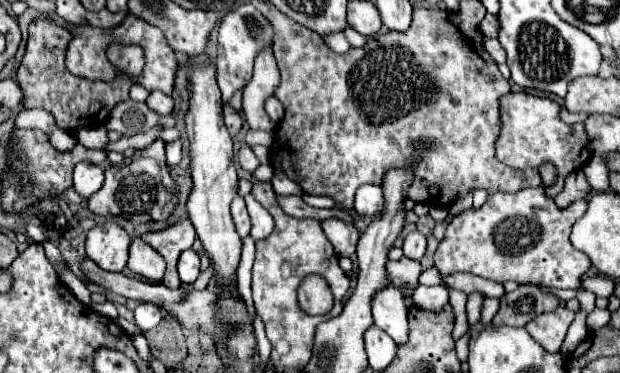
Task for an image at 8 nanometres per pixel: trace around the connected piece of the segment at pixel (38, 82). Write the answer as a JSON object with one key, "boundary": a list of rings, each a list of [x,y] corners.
{"boundary":[[[37,18],[29,24],[27,52],[17,70],[17,84],[25,92],[25,108],[43,108],[51,112],[57,124],[71,132],[77,132],[79,128],[103,126],[107,122],[111,108],[117,102],[129,98],[131,76],[127,74],[131,74],[131,56],[143,56],[143,50],[139,46],[117,46],[117,44],[111,46],[107,50],[107,58],[123,72],[123,76],[119,76],[113,82],[91,82],[67,72],[63,60],[65,60],[65,50],[69,40],[71,34],[63,26],[59,28],[59,24],[55,24],[49,18]]]}

